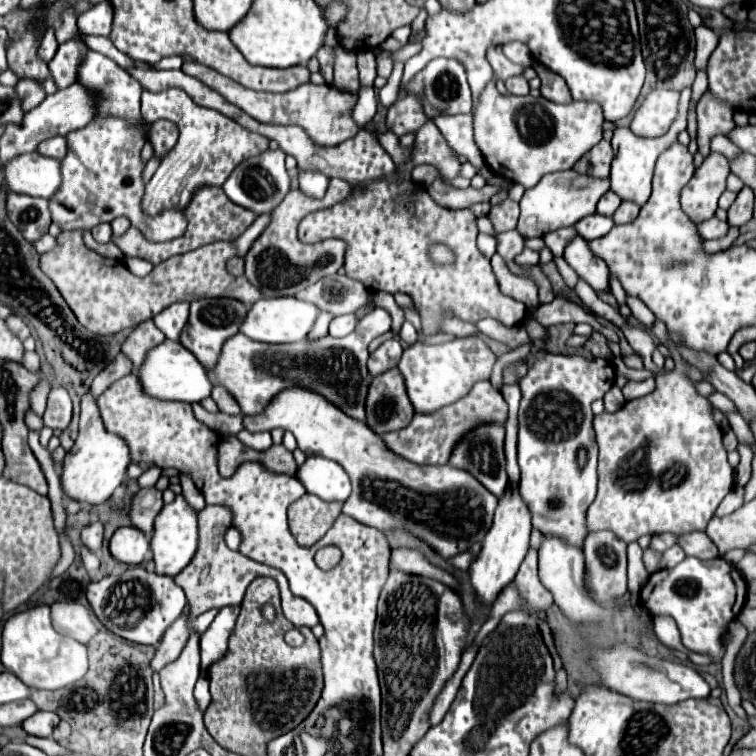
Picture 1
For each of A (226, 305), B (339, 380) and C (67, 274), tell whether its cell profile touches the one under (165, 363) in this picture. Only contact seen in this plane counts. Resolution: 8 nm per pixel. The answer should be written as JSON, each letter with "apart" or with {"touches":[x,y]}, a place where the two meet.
{"A":{"touches":[193,354]},"B":{"touches":[209,378]},"C":"apart"}

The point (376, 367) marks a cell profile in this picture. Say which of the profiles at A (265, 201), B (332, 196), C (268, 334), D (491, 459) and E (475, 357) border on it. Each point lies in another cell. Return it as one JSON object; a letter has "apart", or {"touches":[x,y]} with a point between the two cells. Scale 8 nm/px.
{"A":"apart","B":"apart","C":"apart","D":"apart","E":{"touches":[401,356]}}

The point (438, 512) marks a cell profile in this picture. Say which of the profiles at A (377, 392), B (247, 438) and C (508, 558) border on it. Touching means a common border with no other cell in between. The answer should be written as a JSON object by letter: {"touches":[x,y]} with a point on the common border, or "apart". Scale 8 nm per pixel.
{"A":{"touches":[371,429]},"B":{"touches":[256,432]},"C":{"touches":[492,520]}}

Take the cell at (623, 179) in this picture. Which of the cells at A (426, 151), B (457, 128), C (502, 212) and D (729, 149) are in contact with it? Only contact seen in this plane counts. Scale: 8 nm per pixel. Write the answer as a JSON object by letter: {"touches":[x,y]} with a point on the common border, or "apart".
{"A":"apart","B":"apart","C":"apart","D":"apart"}

